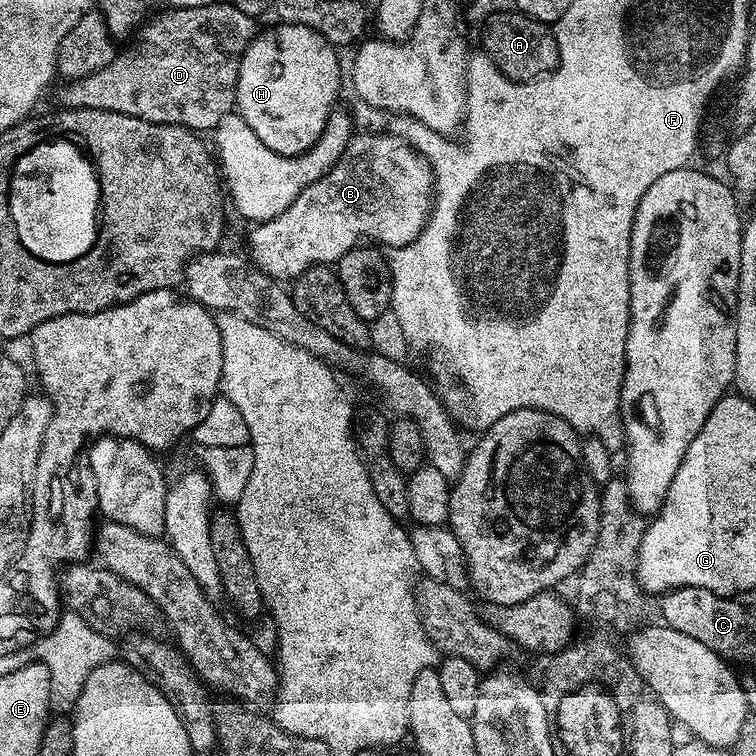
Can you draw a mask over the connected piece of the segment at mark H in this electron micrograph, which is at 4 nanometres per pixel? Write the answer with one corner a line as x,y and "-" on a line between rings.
276,22
273,28
257,31
256,37
250,42
248,49
242,54
242,62
238,70
238,90
236,91
235,111
246,122
246,126
250,126
250,130
254,130
254,134
258,134
258,138
269,148
274,150
274,154
282,156
301,156
303,152
308,152
314,146
314,142
318,142
318,138
322,134
322,130
326,126
326,122
330,118
330,114
337,107
336,95
340,92
340,60
336,57
337,49
328,43
328,39
322,34
318,34
313,28
307,28
301,24
285,24

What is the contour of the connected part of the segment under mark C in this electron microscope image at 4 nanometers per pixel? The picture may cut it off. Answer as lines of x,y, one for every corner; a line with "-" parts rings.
694,586
675,588
659,597
659,619
668,627
682,634
690,634
702,642
702,646
710,646
725,660
737,662
744,656
744,648
752,644
752,616
739,604
739,599
719,596
710,590
702,590

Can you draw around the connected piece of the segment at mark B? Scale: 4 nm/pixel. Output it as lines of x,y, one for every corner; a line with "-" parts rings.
391,131
384,132
364,132
353,135
348,145
344,147
344,153
338,158
336,165
327,172
322,178
318,178
316,182
310,182
310,186
306,186
306,190
302,190
302,194
298,194
298,198
294,198
294,202
290,202
290,206
286,210
282,210
282,214
278,214
269,220
261,220
255,225
256,228
248,236
248,252
251,263
259,268
261,272
265,272
267,276
271,276
277,282
291,282
297,276
301,276
308,268
312,268
315,264
332,266
339,262
351,248
357,247
361,242
375,242
377,245
385,246
389,249
401,248
410,242
414,242
418,238
418,234
422,234
422,230
426,226
430,215
430,205
434,200
434,189
436,186
436,176
432,173
432,167
428,165
427,160
420,155
416,149
411,148
405,140
400,136
392,135

